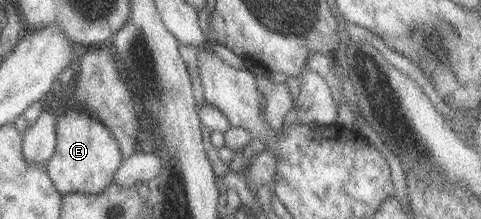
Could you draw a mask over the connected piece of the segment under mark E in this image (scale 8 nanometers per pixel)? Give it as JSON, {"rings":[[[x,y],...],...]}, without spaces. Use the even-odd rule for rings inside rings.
{"rings":[[[68,110],[58,113],[55,145],[44,167],[53,187],[61,194],[97,195],[113,182],[121,154],[110,131],[91,115]]]}

